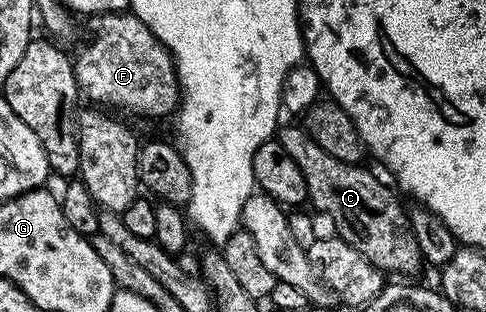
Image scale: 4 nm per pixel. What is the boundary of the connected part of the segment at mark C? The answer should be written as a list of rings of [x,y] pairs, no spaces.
[[[285,125],[277,130],[276,140],[296,159],[306,180],[309,204],[330,216],[333,232],[356,247],[383,274],[403,273],[406,276],[403,278],[410,279],[413,273],[424,269],[424,258],[410,226],[407,206],[398,202],[399,194],[393,188],[390,190],[376,174],[362,169],[361,164],[349,165],[328,155],[303,126],[301,129],[298,125]]]

